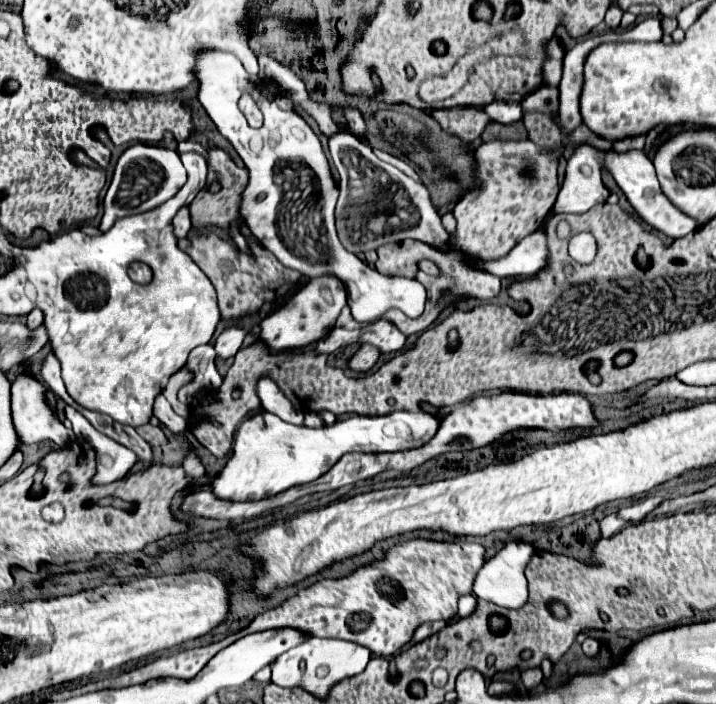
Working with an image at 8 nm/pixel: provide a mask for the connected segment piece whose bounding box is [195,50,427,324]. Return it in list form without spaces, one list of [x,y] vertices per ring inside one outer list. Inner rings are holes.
[[[217,50],[199,52],[195,72],[199,80],[199,102],[249,168],[249,186],[243,196],[241,214],[253,236],[271,250],[283,266],[293,268],[307,278],[329,272],[339,276],[347,286],[347,304],[357,322],[367,324],[377,320],[381,308],[399,308],[409,318],[419,318],[427,302],[427,292],[421,282],[379,274],[341,246],[333,216],[339,190],[321,142],[309,124],[297,112],[279,110],[273,96],[255,84],[255,78],[259,76],[247,74],[239,58],[233,54]],[[243,92],[253,96],[265,116],[259,130],[253,130],[237,108],[237,98]]]

